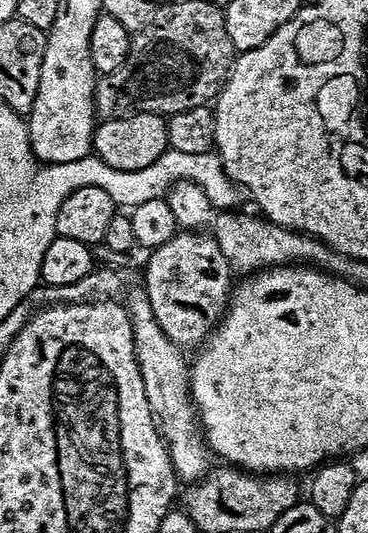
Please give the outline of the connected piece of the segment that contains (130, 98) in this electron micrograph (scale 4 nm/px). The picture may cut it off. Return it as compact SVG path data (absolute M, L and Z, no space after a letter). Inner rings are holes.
M147 24L139 32L133 33L128 58L113 73L110 88L95 87L94 107L102 120L115 120L117 116L125 116L132 112L157 112L159 116L169 117L172 110L183 112L192 110L195 104L209 105L213 98L210 92L202 92L206 88L206 76L202 76L202 60L190 52L190 48L182 48L178 40L170 40L170 36L158 36L158 24Z

